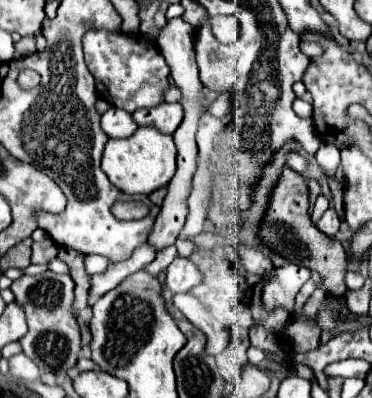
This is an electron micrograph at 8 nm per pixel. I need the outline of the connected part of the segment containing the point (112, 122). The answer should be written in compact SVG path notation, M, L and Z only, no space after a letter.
M111 106L101 116L101 128L107 132L109 138L129 138L137 130L137 124L129 112Z

